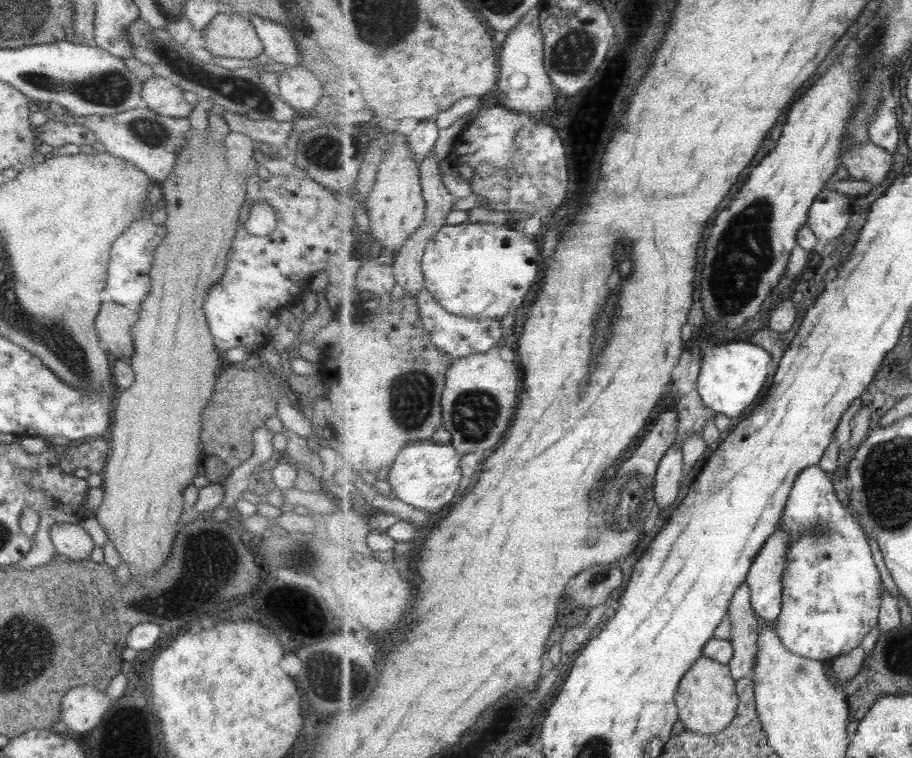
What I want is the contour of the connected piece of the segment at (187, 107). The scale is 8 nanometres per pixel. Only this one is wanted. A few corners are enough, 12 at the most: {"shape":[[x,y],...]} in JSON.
{"shape":[[156,75],[142,83],[149,110],[171,118],[194,108],[181,88]]}

